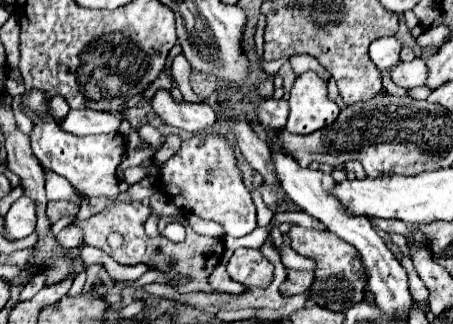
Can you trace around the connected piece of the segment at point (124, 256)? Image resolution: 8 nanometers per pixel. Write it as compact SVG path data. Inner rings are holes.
M122 202L110 208L104 208L100 214L94 214L90 220L76 220L70 224L82 230L82 240L84 244L96 246L100 250L104 250L108 256L112 256L118 264L132 264L132 262L144 262L152 268L165 273L165 283L175 287L179 292L192 292L192 290L212 290L208 286L208 274L214 270L214 266L220 262L220 256L224 252L224 242L222 238L208 238L208 236L200 236L196 234L186 220L178 218L178 222L186 228L186 240L180 243L170 242L164 237L162 231L166 228L168 222L174 222L172 218L160 218L158 223L159 235L150 238L144 231L144 222L150 216L150 206L144 206L142 202ZM110 232L120 232L124 236L124 244L118 250L112 250L106 242L106 236ZM176 276L187 276L188 284L179 286L175 282Z

